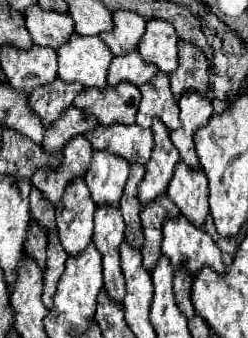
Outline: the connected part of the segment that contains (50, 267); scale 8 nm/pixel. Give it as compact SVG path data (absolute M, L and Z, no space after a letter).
M53 233L53 239L49 239L49 247L47 247L47 267L43 275L43 303L47 309L53 309L53 297L57 293L57 283L61 279L61 273L65 271L67 257L69 255L61 247L57 235Z

